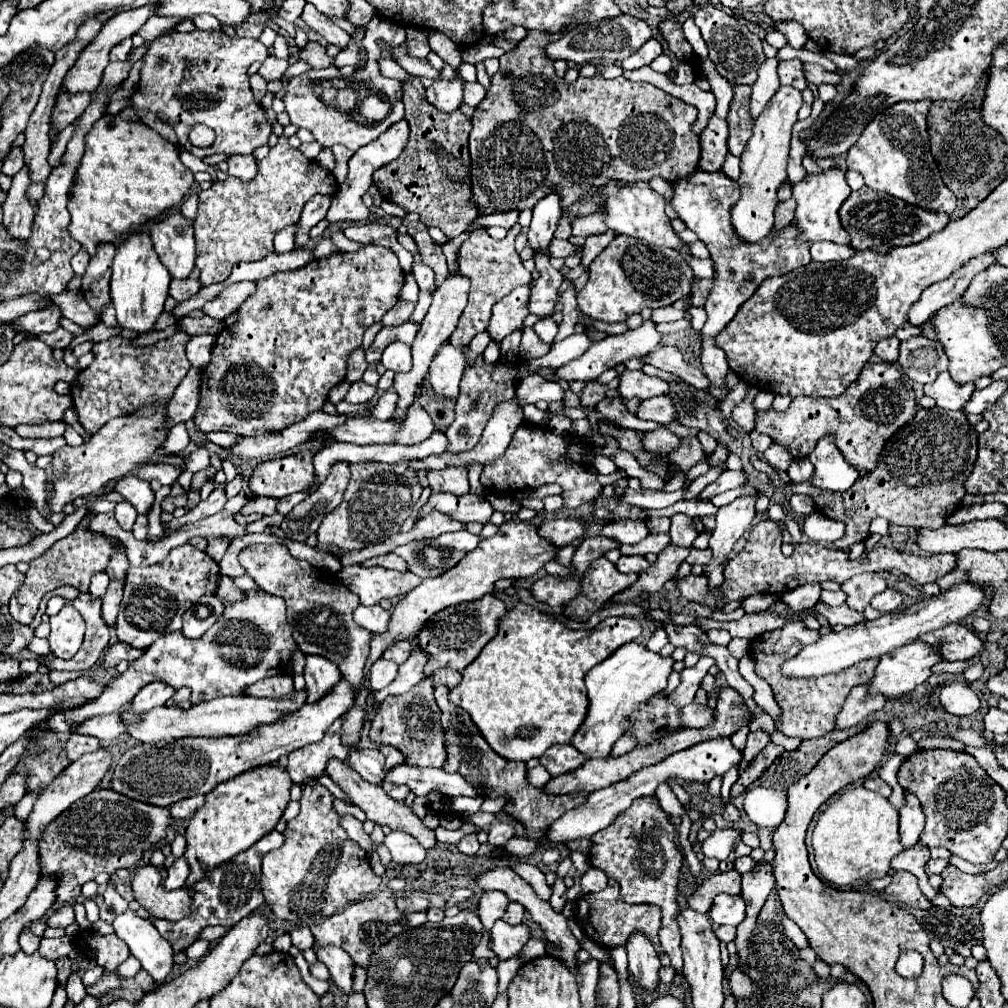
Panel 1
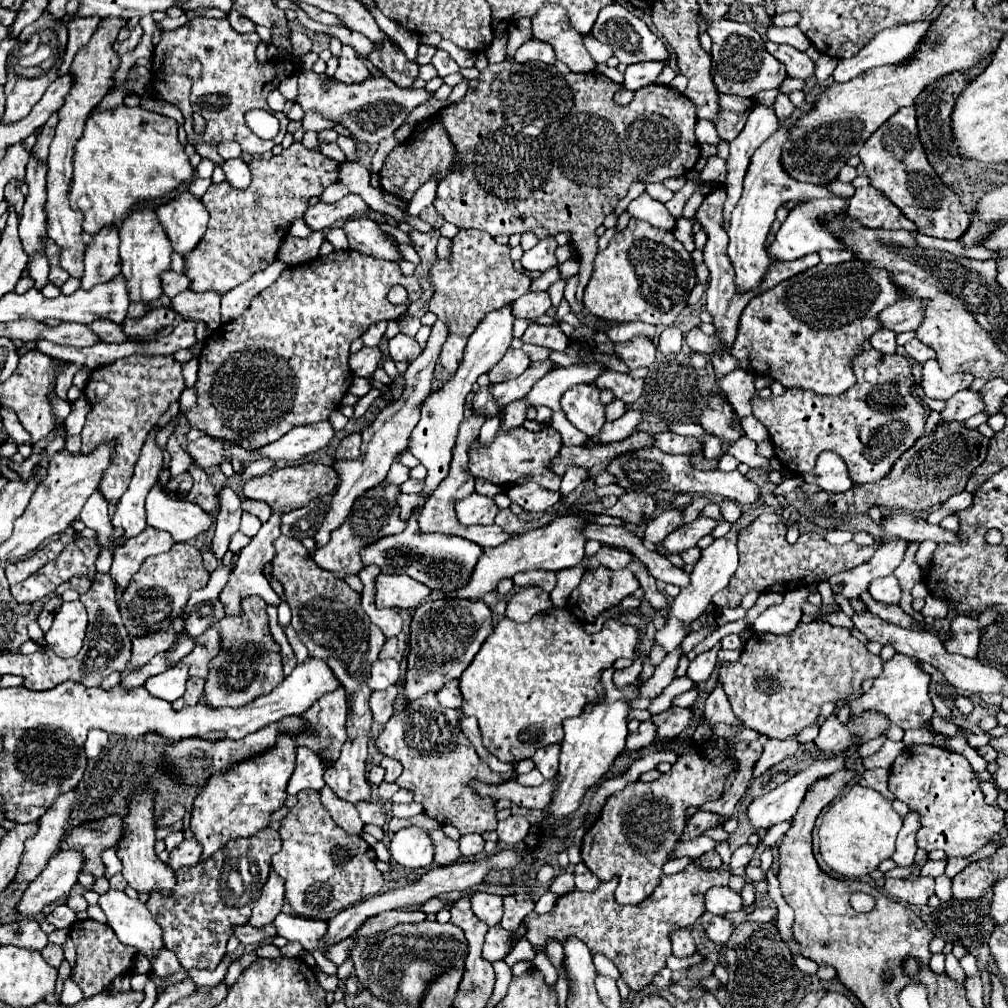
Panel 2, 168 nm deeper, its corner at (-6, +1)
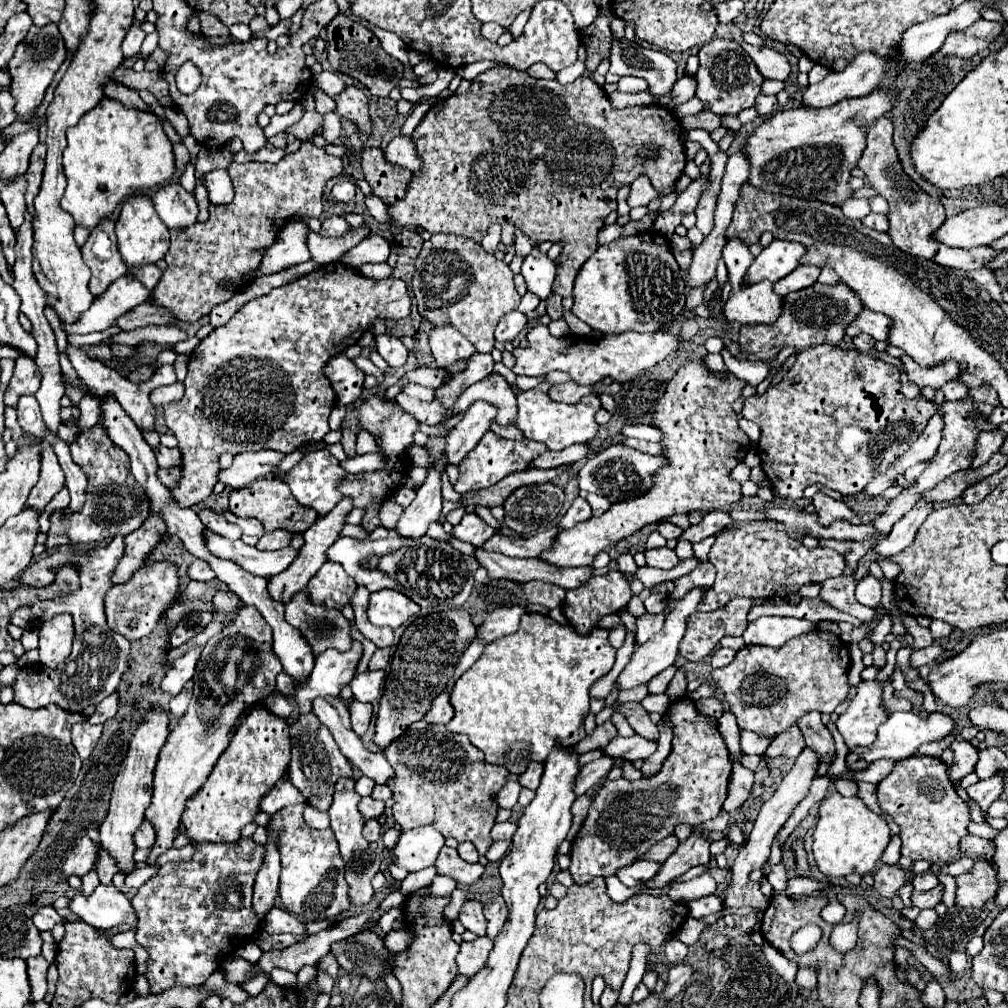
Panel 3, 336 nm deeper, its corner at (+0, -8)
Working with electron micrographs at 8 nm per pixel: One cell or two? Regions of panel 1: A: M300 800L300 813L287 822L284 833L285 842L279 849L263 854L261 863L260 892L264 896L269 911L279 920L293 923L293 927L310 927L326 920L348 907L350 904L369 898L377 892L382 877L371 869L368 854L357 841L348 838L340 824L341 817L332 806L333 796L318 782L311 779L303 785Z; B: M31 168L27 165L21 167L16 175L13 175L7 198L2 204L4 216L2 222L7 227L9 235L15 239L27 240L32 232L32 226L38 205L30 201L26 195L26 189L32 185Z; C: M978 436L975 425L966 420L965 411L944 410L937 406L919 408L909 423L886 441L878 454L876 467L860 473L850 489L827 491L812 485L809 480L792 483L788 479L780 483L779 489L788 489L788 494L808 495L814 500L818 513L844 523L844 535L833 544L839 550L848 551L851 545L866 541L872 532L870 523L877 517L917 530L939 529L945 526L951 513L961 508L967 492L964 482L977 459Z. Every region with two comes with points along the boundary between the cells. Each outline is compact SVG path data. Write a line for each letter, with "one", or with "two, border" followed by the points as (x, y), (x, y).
A: one
B: one
C: one

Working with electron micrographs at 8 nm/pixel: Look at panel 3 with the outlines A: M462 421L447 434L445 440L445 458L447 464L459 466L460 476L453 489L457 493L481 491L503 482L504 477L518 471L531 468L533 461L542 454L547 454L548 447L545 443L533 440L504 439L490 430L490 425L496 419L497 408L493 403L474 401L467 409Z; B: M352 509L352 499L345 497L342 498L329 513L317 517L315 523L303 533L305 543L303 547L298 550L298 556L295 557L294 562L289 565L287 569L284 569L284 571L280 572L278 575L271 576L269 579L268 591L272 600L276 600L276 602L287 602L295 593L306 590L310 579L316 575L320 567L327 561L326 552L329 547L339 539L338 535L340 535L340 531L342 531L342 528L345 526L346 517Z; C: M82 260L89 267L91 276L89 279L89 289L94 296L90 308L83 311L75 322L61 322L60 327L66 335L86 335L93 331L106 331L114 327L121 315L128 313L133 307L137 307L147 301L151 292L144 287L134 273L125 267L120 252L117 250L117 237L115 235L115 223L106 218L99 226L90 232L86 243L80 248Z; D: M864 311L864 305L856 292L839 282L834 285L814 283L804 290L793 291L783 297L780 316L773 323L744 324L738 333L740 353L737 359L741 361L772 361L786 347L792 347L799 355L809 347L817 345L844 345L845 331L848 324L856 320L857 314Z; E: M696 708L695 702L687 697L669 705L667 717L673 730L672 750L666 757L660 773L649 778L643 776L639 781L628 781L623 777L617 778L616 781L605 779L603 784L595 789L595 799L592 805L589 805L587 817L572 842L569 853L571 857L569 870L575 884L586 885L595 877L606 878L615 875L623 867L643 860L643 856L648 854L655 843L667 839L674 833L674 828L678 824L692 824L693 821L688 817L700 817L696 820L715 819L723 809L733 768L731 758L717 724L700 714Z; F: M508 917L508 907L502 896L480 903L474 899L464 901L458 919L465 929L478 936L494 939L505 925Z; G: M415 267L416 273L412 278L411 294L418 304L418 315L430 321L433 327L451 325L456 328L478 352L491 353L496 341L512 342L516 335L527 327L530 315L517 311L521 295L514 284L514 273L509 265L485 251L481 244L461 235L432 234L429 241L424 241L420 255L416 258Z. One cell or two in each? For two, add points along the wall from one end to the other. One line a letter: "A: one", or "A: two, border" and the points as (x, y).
A: two, border (489, 430), (461, 459), (458, 463), (459, 465)
B: one
C: two, border (130, 272), (116, 278), (102, 292), (94, 296)
D: one
E: one
F: two, border (483, 904), (483, 915), (487, 920), (486, 935)
G: two, border (516, 310), (510, 310), (497, 322), (494, 332), (496, 340)

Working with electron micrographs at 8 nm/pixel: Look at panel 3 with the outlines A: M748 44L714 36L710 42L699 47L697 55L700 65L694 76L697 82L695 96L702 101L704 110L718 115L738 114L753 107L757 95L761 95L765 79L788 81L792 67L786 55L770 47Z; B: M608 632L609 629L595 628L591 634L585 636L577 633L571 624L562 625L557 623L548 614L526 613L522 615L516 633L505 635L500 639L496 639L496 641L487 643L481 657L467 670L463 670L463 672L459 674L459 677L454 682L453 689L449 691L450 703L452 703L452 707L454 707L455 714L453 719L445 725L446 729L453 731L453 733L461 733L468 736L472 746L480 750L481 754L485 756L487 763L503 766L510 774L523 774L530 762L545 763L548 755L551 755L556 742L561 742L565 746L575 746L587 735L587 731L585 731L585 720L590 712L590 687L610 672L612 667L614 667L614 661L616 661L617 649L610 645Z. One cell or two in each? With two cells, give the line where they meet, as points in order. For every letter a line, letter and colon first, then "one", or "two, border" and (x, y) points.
A: two, border (742, 44), (743, 50), (765, 78)
B: one

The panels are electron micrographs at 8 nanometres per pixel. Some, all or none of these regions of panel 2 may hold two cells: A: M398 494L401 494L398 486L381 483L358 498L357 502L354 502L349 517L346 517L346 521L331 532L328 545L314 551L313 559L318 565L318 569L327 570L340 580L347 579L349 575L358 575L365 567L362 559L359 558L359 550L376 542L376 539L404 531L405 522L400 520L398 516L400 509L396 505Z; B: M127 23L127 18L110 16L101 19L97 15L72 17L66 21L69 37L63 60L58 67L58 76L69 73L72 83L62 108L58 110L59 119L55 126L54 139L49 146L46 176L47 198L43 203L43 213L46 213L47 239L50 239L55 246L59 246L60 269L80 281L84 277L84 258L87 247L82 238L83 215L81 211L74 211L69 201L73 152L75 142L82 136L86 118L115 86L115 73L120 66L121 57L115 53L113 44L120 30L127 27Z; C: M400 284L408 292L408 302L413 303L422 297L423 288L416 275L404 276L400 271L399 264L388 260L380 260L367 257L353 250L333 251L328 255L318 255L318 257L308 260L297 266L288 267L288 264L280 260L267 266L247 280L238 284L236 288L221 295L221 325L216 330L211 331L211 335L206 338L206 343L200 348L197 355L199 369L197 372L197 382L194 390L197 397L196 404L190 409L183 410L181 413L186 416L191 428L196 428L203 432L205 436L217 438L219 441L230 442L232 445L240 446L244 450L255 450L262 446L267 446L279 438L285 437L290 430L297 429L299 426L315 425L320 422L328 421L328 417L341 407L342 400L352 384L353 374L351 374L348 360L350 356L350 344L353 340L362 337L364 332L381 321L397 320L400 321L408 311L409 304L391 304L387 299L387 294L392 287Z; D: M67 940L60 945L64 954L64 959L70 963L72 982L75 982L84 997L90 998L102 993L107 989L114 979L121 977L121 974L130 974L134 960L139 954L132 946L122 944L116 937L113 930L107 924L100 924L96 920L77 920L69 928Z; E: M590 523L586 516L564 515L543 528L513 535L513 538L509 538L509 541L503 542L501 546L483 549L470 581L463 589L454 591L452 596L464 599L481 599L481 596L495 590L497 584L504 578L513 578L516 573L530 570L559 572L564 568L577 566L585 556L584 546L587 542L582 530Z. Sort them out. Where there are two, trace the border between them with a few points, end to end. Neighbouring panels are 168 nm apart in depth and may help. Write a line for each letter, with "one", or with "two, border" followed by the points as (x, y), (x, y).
A: one
B: two, border (101, 19), (89, 39), (73, 57), (69, 65), (69, 72)
C: two, border (288, 267), (260, 291), (238, 315), (225, 323), (221, 323)
D: two, border (69, 935), (75, 945), (73, 969)
E: one

